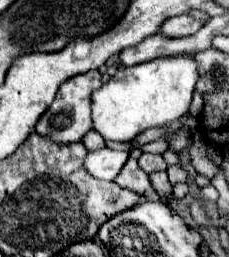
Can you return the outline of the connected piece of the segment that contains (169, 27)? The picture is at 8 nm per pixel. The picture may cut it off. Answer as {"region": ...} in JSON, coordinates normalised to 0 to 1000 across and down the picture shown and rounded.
{"region":[[[769,62],[716,86],[699,132],[742,140],[742,148],[777,148],[777,140],[830,140],[847,125],[865,125],[882,109],[882,86],[838,70],[838,62]]]}

